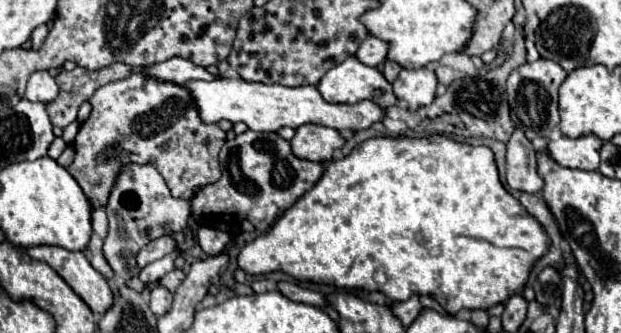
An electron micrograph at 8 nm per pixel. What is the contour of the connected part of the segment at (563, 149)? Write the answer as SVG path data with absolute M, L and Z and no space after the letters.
M585 135L577 139L559 137L547 143L549 155L563 167L597 171L599 169L599 151L603 141L597 135Z

